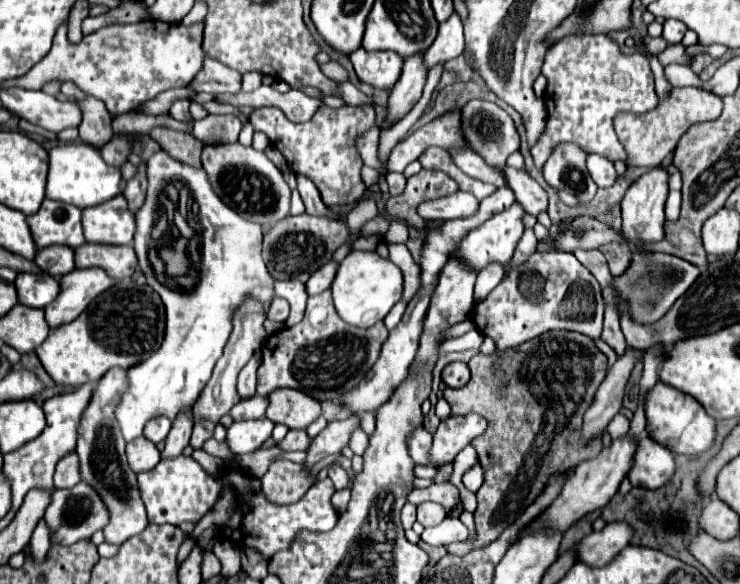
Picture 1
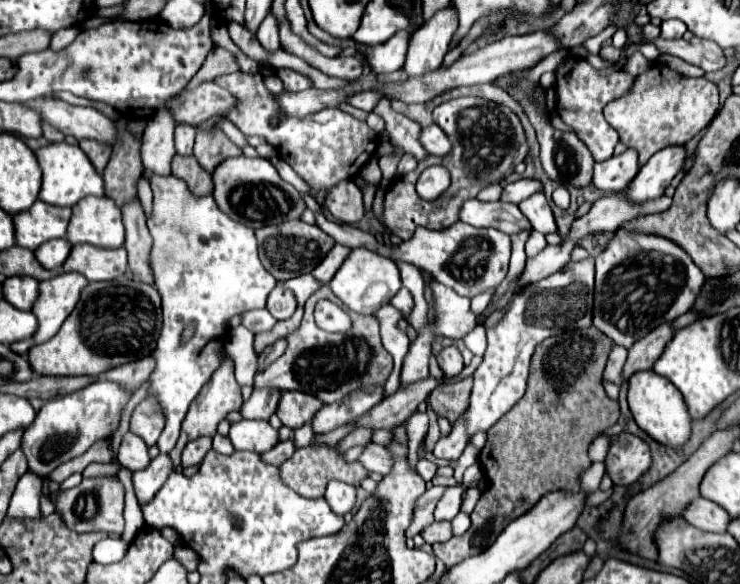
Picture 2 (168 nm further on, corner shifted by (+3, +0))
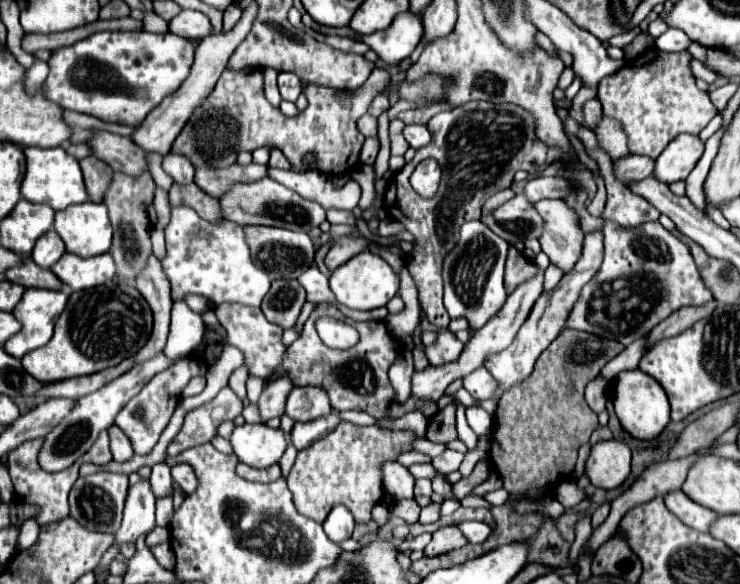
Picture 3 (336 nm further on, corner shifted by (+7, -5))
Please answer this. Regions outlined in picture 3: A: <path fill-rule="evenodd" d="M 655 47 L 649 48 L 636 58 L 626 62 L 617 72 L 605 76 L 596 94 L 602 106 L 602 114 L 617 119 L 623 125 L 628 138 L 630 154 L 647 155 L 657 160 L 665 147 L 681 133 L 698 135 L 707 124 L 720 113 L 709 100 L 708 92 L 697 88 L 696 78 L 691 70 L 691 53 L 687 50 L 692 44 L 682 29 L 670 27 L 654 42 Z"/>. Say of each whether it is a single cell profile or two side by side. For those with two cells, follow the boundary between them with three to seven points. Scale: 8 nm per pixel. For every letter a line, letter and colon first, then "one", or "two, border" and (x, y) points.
A: two, border (655, 47), (665, 51), (686, 50)

